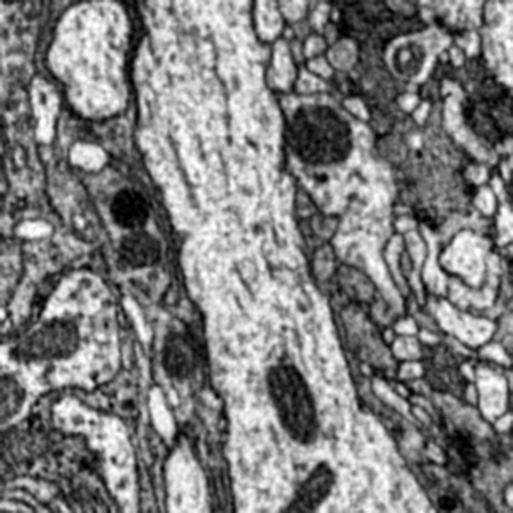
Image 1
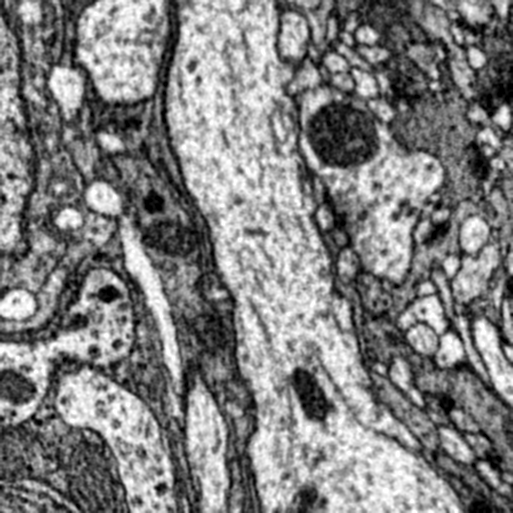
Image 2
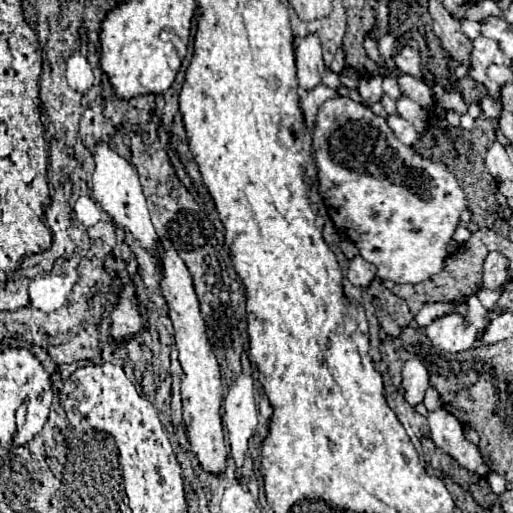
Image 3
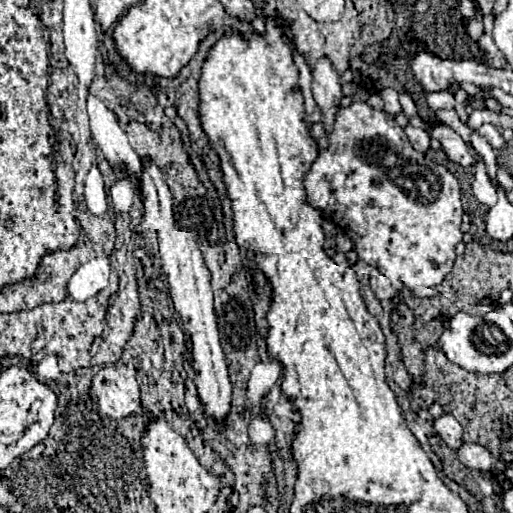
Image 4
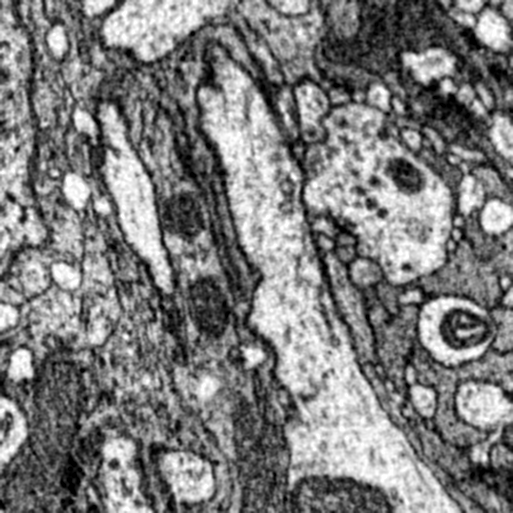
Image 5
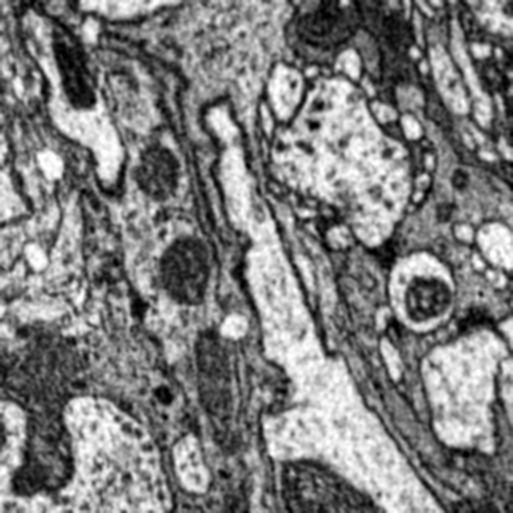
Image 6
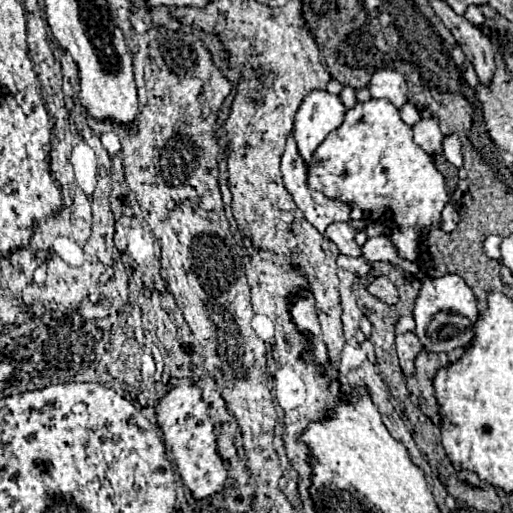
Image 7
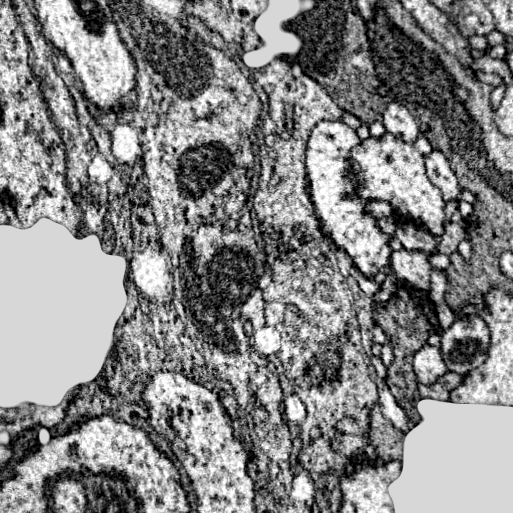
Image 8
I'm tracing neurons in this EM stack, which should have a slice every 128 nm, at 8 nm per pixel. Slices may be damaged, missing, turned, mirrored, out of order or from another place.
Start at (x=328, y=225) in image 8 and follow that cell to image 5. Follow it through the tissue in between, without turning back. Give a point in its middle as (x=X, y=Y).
(x=312, y=102)

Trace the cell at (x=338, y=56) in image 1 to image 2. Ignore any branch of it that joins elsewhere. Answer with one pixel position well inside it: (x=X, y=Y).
(x=378, y=55)

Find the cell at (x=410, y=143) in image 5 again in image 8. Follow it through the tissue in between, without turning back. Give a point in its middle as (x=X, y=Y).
(x=438, y=169)

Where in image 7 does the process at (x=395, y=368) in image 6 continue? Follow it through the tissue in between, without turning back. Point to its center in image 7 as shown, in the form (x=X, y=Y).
(x=409, y=344)

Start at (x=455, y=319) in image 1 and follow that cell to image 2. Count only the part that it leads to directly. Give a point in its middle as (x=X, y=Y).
(x=509, y=383)

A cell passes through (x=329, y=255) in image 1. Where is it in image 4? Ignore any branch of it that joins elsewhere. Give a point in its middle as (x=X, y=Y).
(x=386, y=285)

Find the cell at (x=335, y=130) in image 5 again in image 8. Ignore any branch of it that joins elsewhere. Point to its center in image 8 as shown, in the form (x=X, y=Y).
(x=391, y=171)

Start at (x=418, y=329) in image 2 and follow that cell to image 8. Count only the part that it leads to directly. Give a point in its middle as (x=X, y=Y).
(x=465, y=347)

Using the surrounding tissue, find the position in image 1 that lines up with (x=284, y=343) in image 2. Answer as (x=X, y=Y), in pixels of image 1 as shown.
(x=264, y=350)

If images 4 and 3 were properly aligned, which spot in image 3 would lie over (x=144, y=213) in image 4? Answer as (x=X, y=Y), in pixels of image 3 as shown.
(x=144, y=220)

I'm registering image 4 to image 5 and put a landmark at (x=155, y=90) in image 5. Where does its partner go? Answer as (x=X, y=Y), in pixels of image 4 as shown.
(x=177, y=92)

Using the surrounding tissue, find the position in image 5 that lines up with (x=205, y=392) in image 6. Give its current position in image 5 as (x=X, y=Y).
(x=239, y=414)

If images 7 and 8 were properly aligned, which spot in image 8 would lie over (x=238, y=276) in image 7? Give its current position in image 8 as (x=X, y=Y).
(x=243, y=297)

